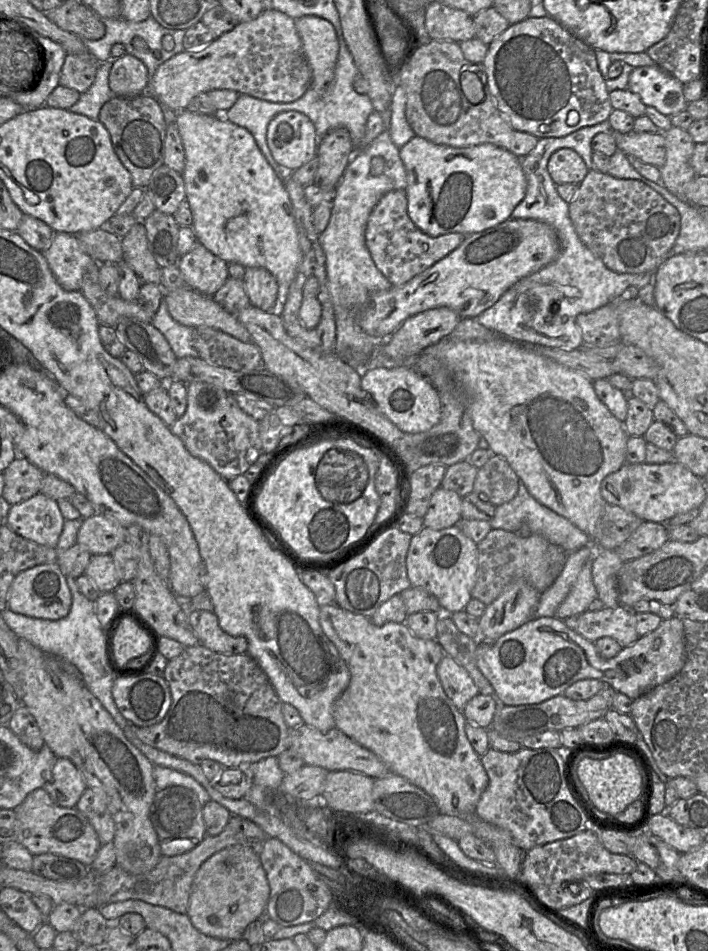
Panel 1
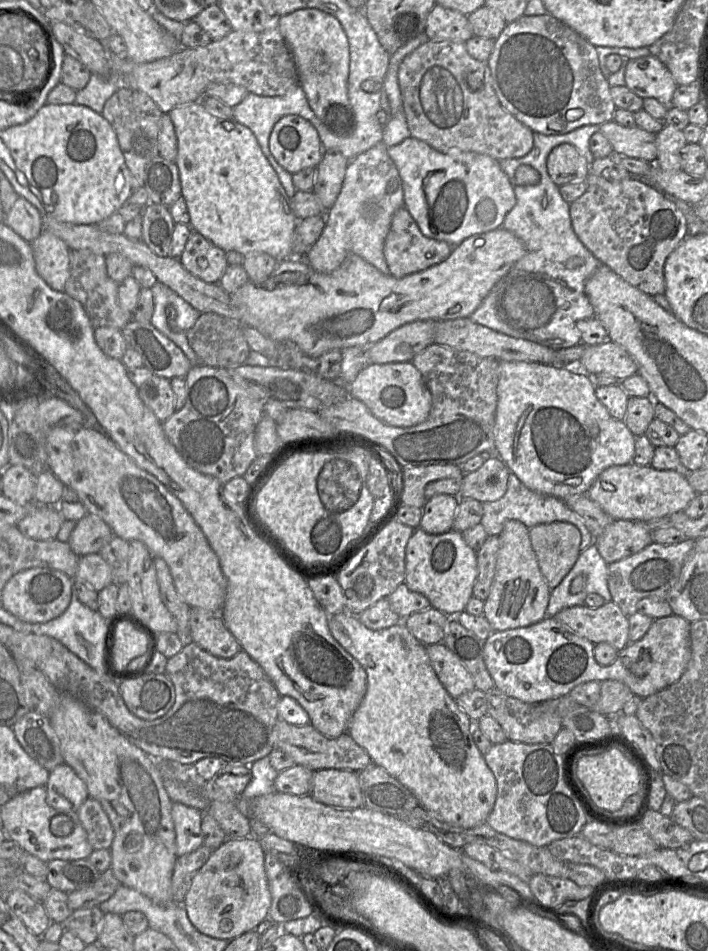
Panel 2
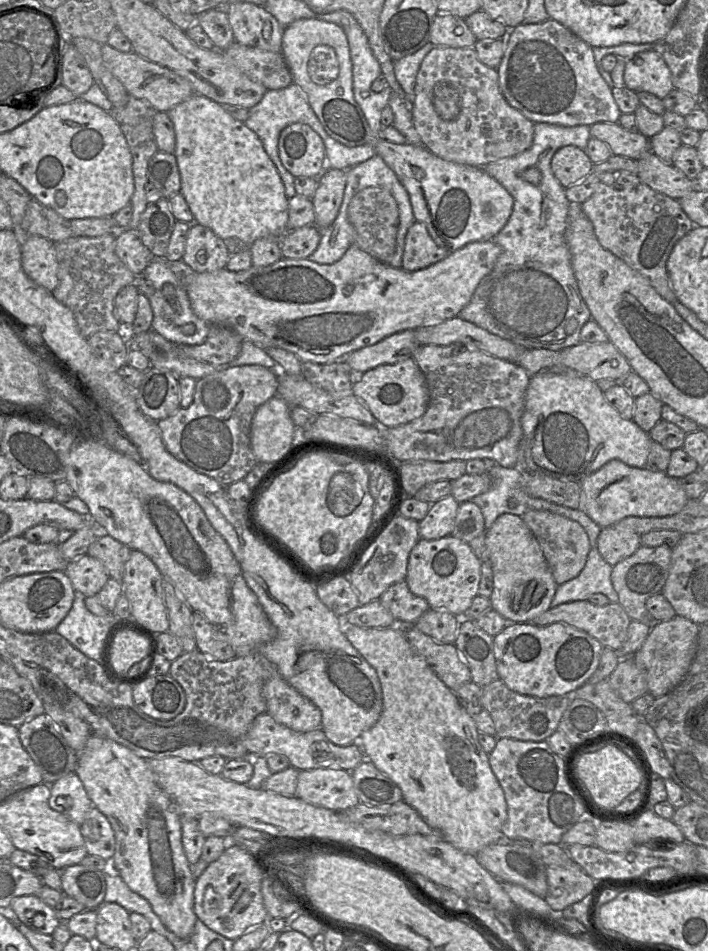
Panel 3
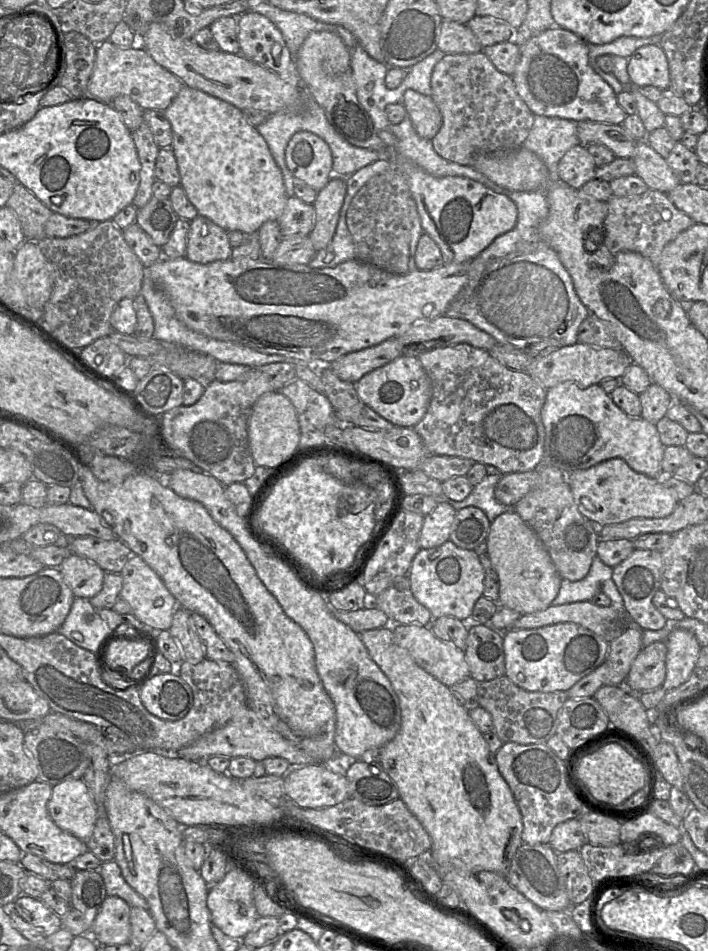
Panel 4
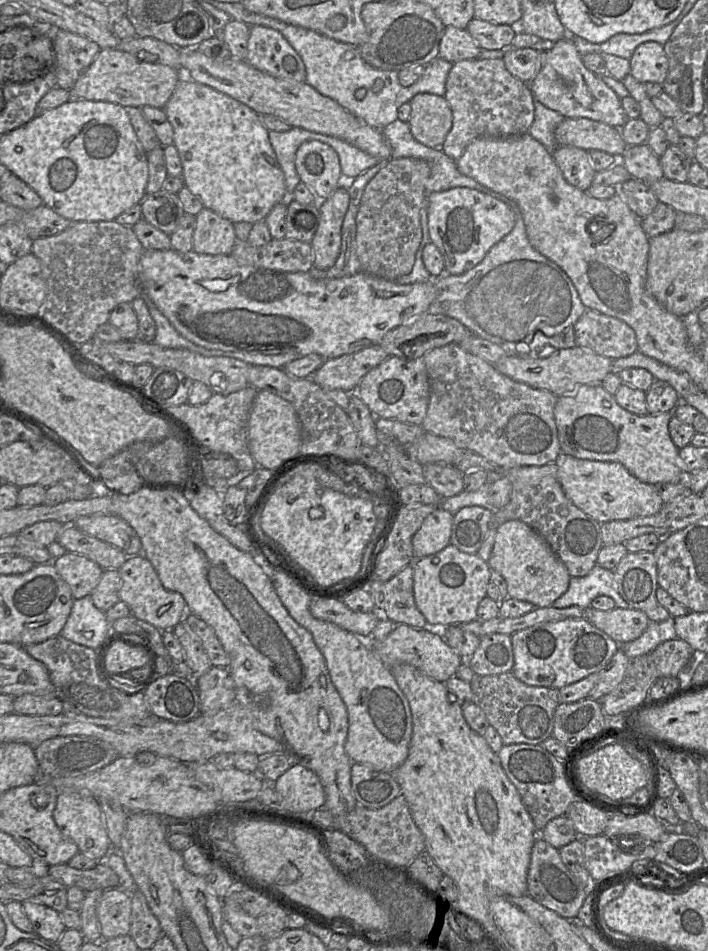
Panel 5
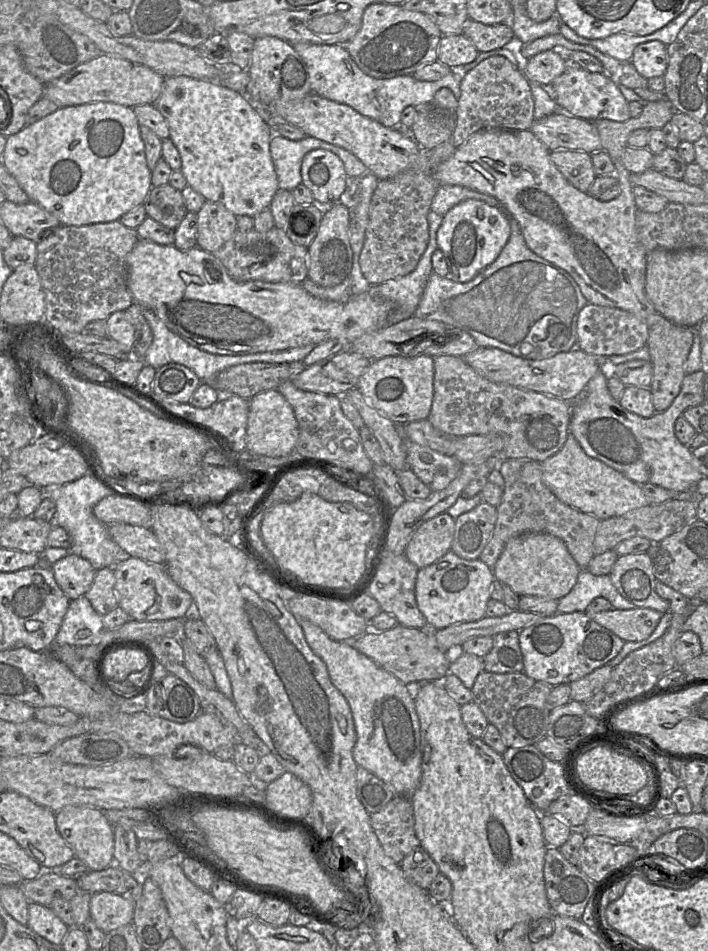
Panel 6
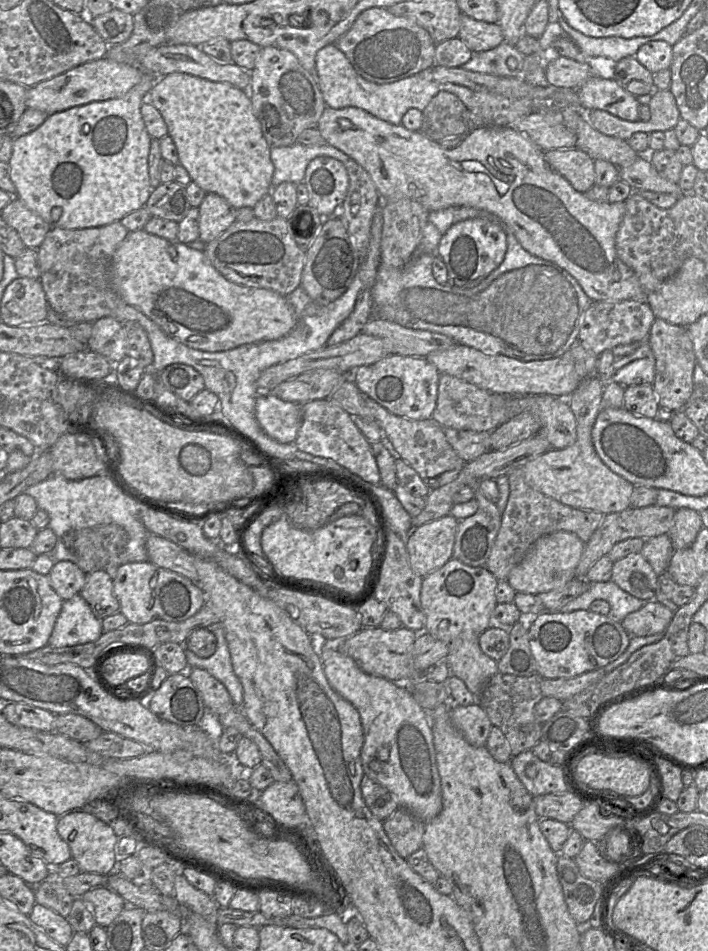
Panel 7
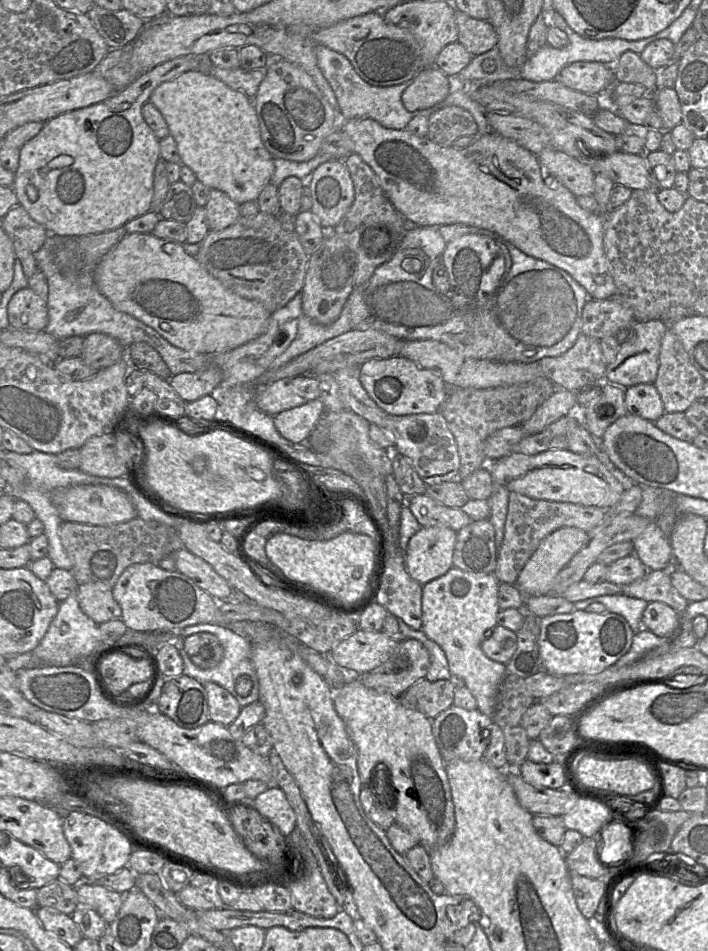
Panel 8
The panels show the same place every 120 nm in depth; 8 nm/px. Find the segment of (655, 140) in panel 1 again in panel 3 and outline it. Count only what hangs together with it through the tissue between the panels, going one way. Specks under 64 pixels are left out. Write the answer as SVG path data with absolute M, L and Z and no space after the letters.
M599 122L590 126L591 137L605 142L612 154L640 159L650 151L650 139L639 131L628 131L617 123Z

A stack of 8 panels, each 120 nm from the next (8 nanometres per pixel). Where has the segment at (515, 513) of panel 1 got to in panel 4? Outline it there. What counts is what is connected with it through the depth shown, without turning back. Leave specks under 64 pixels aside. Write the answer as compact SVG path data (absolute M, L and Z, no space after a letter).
M503 474L486 475L462 501L449 501L456 511L468 506L481 509L490 522L502 513L514 511L514 506L502 504L495 498L495 488Z

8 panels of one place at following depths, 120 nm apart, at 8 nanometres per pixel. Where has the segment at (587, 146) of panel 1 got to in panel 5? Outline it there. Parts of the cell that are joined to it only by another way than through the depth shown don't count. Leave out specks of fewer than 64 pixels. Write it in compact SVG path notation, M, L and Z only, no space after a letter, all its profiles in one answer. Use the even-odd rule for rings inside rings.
M534 101L534 120L528 134L544 145L550 151L557 147L555 130L565 117L544 106L538 101ZM511 200L510 207L516 220L513 229L491 247L480 263L460 275L433 276L436 278L434 284L437 296L427 313L458 320L474 335L498 344L510 355L542 359L556 350L573 348L576 345L574 326L587 308L565 271L531 245L518 205Z

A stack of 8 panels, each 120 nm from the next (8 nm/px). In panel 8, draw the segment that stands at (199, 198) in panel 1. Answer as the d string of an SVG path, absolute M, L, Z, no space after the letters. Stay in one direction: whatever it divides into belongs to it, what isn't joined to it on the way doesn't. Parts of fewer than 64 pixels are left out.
M187 71L172 80L160 84L151 94L153 104L165 119L169 135L177 145L180 165L186 165L198 181L210 189L224 192L235 203L242 205L257 200L263 188L271 182L274 173L274 159L265 148L253 99L203 71Z

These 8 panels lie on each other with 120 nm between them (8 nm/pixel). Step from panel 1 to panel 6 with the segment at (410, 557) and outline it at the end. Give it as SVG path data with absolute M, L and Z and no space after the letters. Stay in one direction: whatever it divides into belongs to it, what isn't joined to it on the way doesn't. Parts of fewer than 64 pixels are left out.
M449 550L431 565L418 570L415 585L418 608L431 629L480 620L491 599L494 579L492 569L480 559L467 560Z

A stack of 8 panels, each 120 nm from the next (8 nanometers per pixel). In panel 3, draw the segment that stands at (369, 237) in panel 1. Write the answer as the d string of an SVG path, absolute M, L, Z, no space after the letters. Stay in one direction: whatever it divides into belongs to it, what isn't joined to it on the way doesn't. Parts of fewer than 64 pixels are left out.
M415 221L406 234L401 268L406 271L421 270L444 259L447 254L446 249L434 242L426 226Z

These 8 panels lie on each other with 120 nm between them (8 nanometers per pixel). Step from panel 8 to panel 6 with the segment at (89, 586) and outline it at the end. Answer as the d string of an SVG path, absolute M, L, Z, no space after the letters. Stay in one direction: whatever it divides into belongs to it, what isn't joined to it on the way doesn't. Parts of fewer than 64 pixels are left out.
M102 568L96 571L93 583L84 595L93 609L101 616L119 606L114 585L115 575L113 568Z

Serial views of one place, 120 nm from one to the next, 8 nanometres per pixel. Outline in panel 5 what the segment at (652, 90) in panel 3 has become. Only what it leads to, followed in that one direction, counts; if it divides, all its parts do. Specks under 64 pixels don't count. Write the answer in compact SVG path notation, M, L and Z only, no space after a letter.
M655 41L640 44L629 59L630 74L639 82L663 84L668 72L664 46Z

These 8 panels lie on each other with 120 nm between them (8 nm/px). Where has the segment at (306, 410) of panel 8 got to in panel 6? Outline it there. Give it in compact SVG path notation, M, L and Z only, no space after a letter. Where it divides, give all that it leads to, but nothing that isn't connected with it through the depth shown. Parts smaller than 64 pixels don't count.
M277 390L262 391L249 400L246 432L246 450L252 454L282 457L295 451L299 426L294 411L285 397Z

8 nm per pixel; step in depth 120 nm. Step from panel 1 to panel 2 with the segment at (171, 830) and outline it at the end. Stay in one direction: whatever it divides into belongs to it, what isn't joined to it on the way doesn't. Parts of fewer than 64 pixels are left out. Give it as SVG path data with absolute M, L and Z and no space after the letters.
M173 803L171 816L174 822L177 857L201 847L201 821L203 812L181 803Z

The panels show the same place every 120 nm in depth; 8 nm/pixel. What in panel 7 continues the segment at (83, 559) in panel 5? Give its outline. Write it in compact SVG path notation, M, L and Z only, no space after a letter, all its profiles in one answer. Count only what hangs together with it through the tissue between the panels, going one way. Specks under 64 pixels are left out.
M55 561L46 576L52 589L63 601L79 594L86 581L86 573L70 561Z

